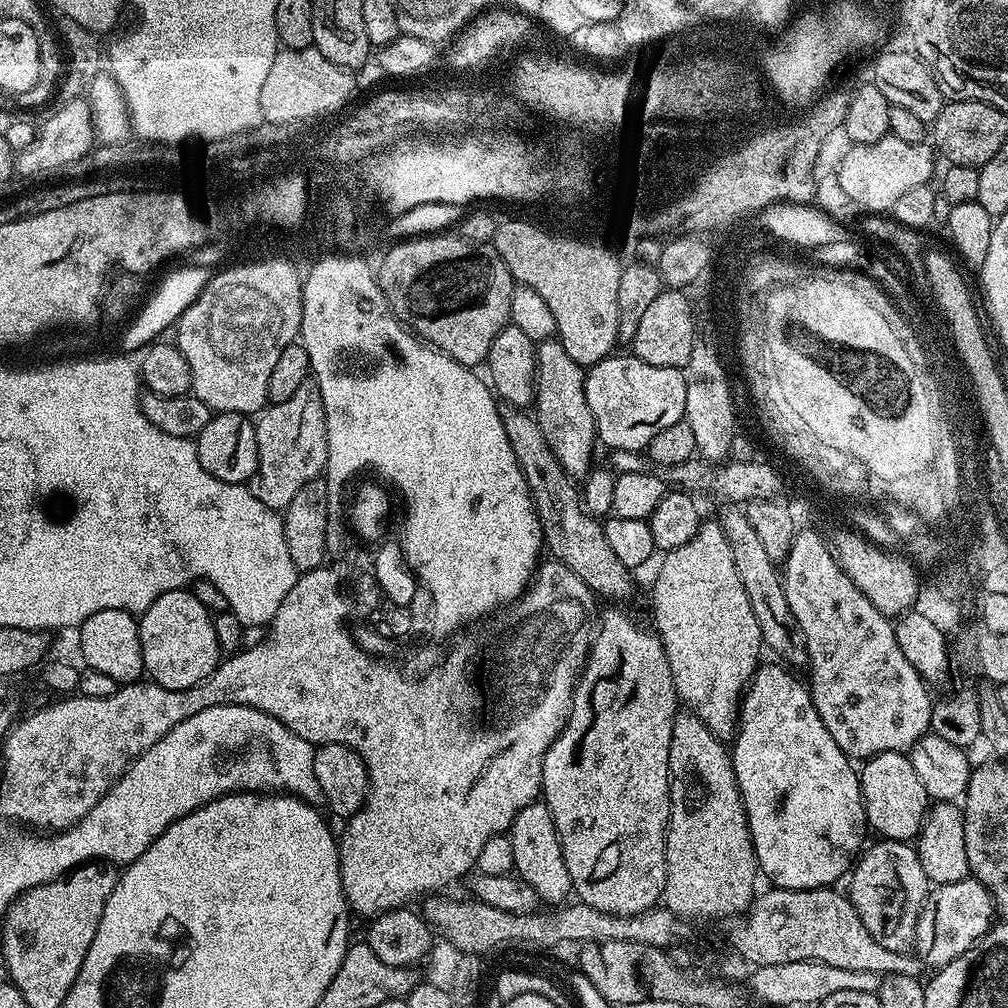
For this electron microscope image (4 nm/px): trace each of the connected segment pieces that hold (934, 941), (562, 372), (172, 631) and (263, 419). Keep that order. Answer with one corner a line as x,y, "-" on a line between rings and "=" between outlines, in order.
969,878
962,882
935,885
929,891
917,920
915,955
919,956
925,965
939,970
945,964
954,962
954,958
966,954
966,950
970,950
988,933
993,923
992,896
982,882
=
558,338
542,340
536,344
536,395
534,417
549,443
562,470
571,478
583,478
592,471
592,451
598,448
594,414
586,402
584,389
585,369
570,354
=
188,588
162,594
162,598
139,613
138,623
144,670
153,684
170,690
186,690
209,676
222,659
218,638
214,634
213,613
198,602
=
315,383
298,386
297,393
286,398
286,402
269,403
259,413
255,425
258,442
258,479
254,484
256,497
258,502
270,508
285,510
302,485
319,477
328,466
326,418

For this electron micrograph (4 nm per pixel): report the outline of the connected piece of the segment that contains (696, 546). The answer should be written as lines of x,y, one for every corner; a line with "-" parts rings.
705,519
700,526
700,532
686,546
678,546
678,550
663,553
664,561
660,564
660,569
656,572
656,581
652,584
652,620
655,631
658,633
662,646
666,650
666,662
670,662
670,674
674,682
677,701
687,711
693,712
706,726
710,726
710,734
714,734
718,739
725,742
731,741
736,735
738,721
740,719
740,705
744,699
744,693
752,682
752,675
756,672
761,663
760,650
764,640
762,632
758,628
758,618
754,618
754,610
750,610
750,598
746,598
746,590
742,590
742,578
738,578
738,570
734,570
734,558
730,554
730,542
726,542
726,534
722,526
715,519

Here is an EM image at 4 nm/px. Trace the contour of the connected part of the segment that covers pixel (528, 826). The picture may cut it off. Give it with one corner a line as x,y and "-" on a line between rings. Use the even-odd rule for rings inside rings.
537,802
523,808
514,818
510,835
514,846
515,875
528,883
541,901
549,900
552,906
567,901
572,892
570,870
566,870
566,858
562,858
562,846
548,807
543,802

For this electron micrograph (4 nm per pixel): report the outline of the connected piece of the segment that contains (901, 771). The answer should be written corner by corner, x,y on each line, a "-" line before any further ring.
883,752
869,756
858,772
860,792
864,795
864,815
869,829
872,828
886,840
912,842
920,835
924,817
930,807
926,786
914,774
911,759
903,752

